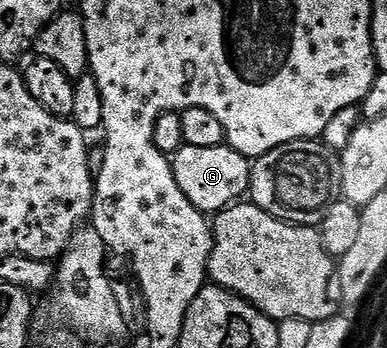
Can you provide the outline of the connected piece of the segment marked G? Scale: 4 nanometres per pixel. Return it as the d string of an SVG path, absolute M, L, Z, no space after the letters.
M228 143L219 146L191 146L185 144L172 153L171 163L179 190L187 194L187 202L206 214L222 212L230 204L238 203L249 191L249 179L253 173L250 157L236 152Z

